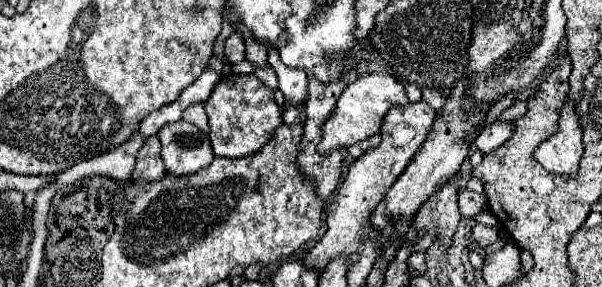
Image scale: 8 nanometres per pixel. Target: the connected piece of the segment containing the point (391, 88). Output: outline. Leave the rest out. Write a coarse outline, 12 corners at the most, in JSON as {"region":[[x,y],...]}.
{"region":[[392,74],[350,82],[324,122],[318,152],[380,130],[406,92]]}

